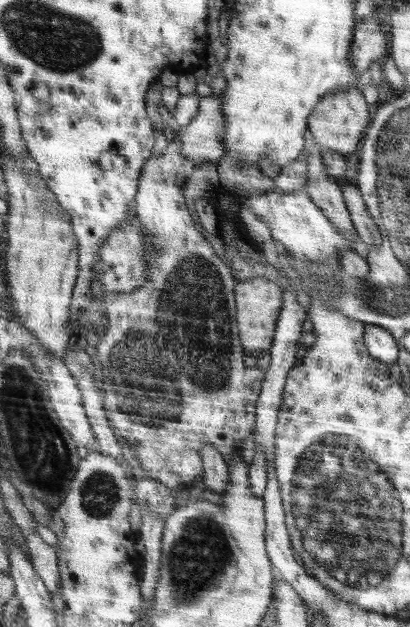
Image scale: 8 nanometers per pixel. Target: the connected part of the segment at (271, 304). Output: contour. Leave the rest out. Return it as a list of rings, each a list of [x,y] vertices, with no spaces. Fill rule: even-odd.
[[[261,277],[239,281],[236,286],[238,332],[241,344],[250,354],[258,355],[272,346],[276,334],[276,322],[284,306],[283,292],[277,283]]]

